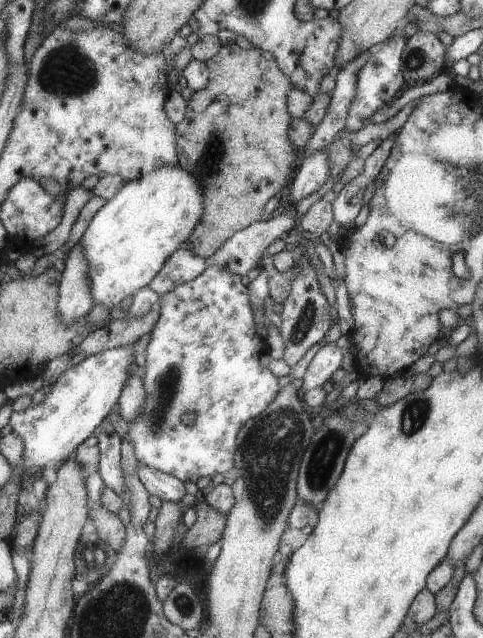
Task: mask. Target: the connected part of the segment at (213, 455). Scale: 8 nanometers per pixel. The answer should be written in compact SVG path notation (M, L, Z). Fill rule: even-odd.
M210 262L193 280L160 295L159 303L160 316L148 332L149 341L145 346L142 380L145 400L139 406L139 416L127 423L124 436L133 448L136 466L155 468L180 481L187 481L191 476L199 479L225 473L233 464L239 428L263 412L280 392L275 376L267 368L269 348L263 342L266 338L253 334L247 288L239 282L237 274ZM189 412L195 414L195 420L191 426L185 426L181 414Z

